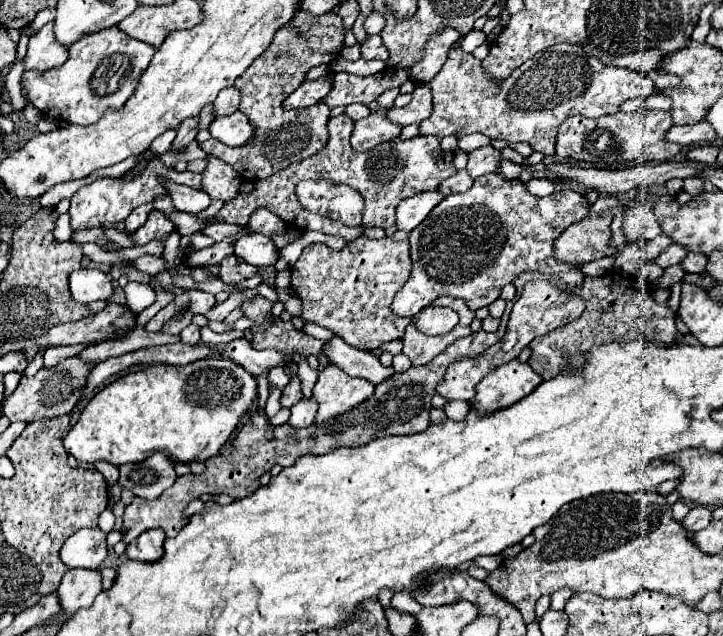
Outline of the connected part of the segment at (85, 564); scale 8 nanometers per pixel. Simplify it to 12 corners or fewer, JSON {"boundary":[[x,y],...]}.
{"boundary":[[75,532],[61,548],[67,568],[99,568],[107,556],[105,532]]}

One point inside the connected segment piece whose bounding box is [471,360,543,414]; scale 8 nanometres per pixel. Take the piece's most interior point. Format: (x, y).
(505, 385)

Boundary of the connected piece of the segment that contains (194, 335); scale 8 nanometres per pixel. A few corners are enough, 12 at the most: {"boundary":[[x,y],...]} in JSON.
{"boundary":[[189,324],[181,332],[181,342],[197,344],[199,326]]}

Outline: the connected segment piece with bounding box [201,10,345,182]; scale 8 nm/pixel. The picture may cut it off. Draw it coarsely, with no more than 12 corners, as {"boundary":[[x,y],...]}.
{"boundary":[[305,10],[233,84],[255,136],[207,154],[247,182],[323,150],[331,110],[283,100],[341,54],[337,12]]}

